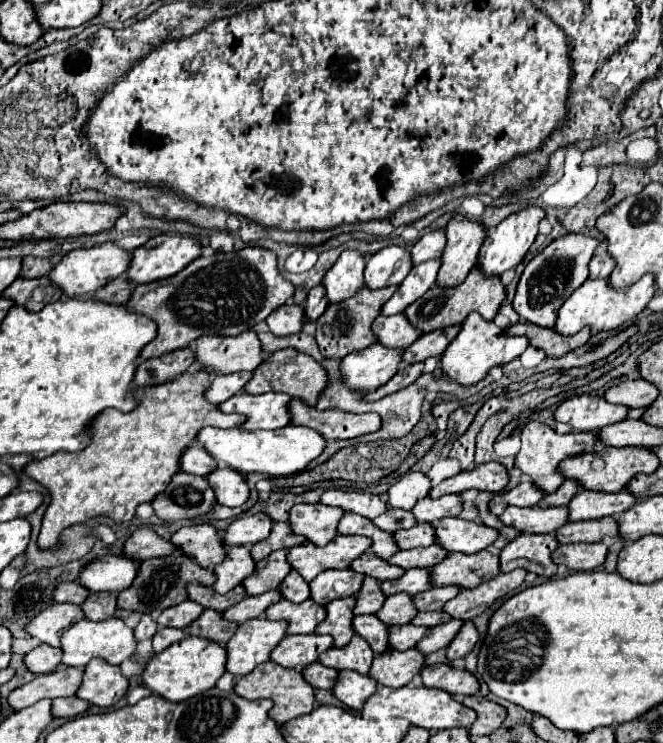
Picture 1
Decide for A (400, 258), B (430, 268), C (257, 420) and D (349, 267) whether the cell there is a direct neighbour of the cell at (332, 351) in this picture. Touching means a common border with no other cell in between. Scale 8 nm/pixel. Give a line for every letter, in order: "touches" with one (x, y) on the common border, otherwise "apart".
A: touches (380, 288)
B: touches (389, 299)
C: apart
D: touches (347, 297)

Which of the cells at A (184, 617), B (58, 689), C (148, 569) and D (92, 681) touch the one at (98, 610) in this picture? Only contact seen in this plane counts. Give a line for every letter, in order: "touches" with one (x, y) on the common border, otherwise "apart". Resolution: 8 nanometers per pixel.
A: apart
B: apart
C: touches (116, 600)
D: apart

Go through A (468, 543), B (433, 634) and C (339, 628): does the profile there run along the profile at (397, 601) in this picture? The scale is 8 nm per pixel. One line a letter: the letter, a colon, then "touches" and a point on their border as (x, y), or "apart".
A: apart
B: apart
C: apart

